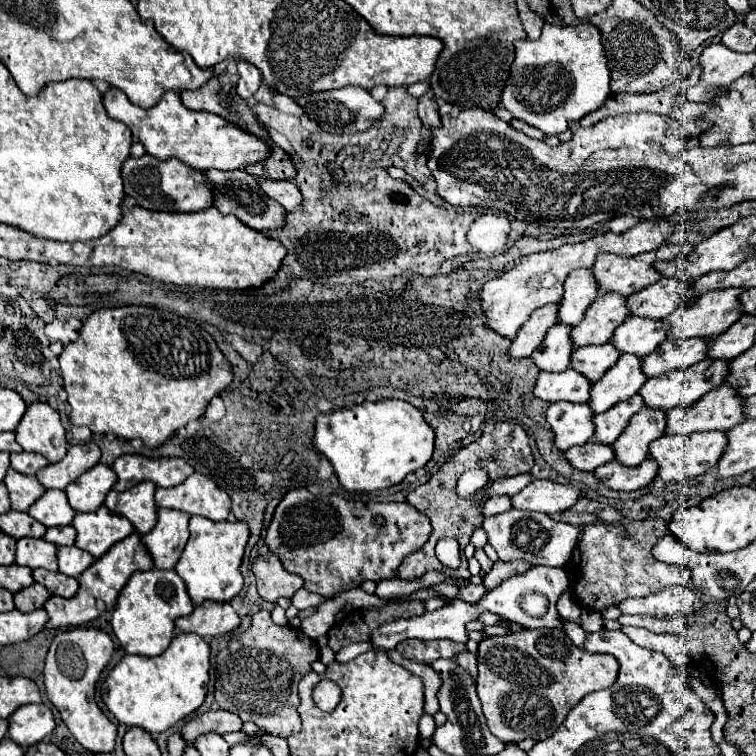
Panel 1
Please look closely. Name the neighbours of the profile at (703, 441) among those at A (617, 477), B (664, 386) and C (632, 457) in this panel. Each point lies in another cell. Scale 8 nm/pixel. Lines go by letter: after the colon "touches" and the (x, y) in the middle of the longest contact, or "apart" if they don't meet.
A: touches (656, 465)
B: apart
C: touches (653, 441)

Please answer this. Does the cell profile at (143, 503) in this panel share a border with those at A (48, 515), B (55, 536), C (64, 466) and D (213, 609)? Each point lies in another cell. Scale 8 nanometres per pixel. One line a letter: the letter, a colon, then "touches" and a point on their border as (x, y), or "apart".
A: apart
B: apart
C: apart
D: apart

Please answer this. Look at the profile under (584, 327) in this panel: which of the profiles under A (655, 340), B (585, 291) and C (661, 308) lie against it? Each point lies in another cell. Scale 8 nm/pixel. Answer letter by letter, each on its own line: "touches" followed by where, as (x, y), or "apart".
A: touches (616, 326)
B: touches (587, 308)
C: touches (627, 305)

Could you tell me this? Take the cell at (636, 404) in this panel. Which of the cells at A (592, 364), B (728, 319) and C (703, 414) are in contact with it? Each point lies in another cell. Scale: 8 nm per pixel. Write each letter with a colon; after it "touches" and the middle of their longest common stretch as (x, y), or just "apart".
A: apart
B: apart
C: apart

